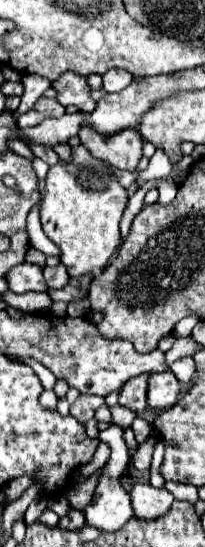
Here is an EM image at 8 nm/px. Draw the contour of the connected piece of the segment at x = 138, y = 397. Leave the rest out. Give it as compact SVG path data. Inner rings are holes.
M132 378L124 384L124 390L120 390L120 398L118 402L130 410L134 410L136 414L140 414L146 408L146 378Z

